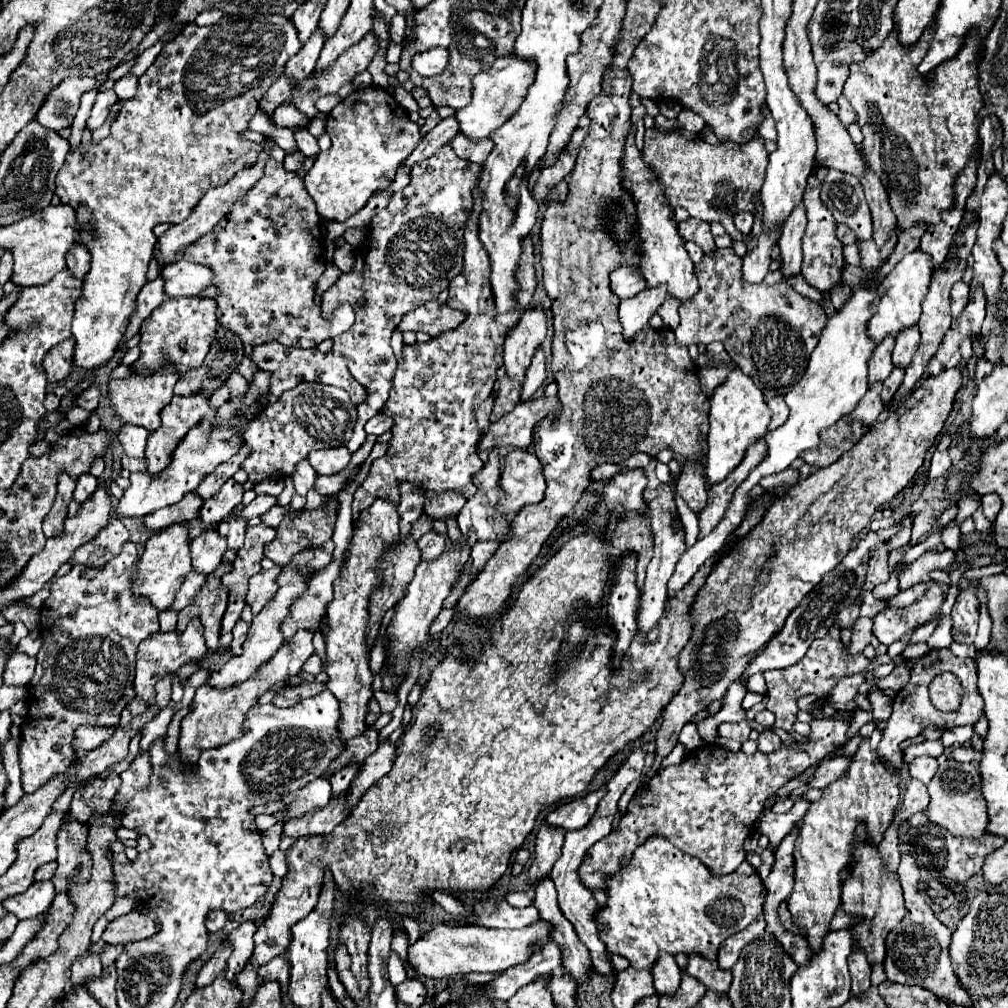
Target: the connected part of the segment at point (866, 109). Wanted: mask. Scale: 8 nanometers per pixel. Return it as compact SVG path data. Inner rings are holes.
M936 23L926 27L922 37L908 47L898 41L898 33L892 29L882 47L870 51L864 61L850 65L850 75L844 83L844 97L854 107L858 115L858 125L864 135L864 141L860 145L864 151L864 159L886 187L890 207L902 231L918 223L926 223L926 227L938 225L942 221L940 213L954 207L954 183L958 173L968 165L968 161L980 157L978 129L982 123L980 109L984 107L984 97L978 87L978 57L982 51L982 37L972 29L970 35L966 35L966 45L962 45L956 57L934 67L928 77L922 77L916 67L928 53L928 47L934 39L934 27Z

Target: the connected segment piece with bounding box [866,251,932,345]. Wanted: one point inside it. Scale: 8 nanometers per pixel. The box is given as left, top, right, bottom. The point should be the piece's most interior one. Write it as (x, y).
(900, 301)

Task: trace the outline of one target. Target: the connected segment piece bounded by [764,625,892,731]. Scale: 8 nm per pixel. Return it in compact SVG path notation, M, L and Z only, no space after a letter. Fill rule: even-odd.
M834 625L834 629L830 629L830 633L822 639L822 641L814 641L814 645L810 645L806 657L802 657L802 661L786 667L786 669L772 669L764 673L764 679L768 683L768 701L766 701L766 709L772 711L776 715L776 727L790 731L796 715L798 715L798 699L804 695L822 695L828 697L832 693L832 689L838 685L840 679L854 675L854 673L872 673L876 667L890 663L892 659L888 655L882 657L874 657L868 659L862 653L848 653L846 647L840 641L838 635L838 625Z

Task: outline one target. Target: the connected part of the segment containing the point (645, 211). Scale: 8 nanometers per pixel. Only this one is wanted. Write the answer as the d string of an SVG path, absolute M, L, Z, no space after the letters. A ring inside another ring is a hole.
M628 133L626 151L624 151L624 189L630 189L638 205L638 233L642 233L642 275L648 281L648 287L666 285L668 295L678 303L686 303L698 293L698 279L694 273L694 263L690 261L682 237L678 237L676 223L672 221L672 209L666 209L662 201L662 187L658 185L652 169L642 161L642 153L634 145L634 135Z

